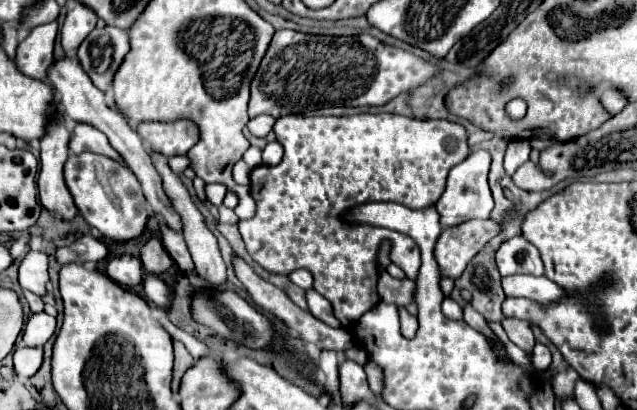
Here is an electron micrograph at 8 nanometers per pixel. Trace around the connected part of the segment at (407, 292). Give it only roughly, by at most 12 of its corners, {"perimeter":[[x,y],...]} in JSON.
{"perimeter":[[381,272],[377,292],[383,302],[407,306],[415,281]]}

